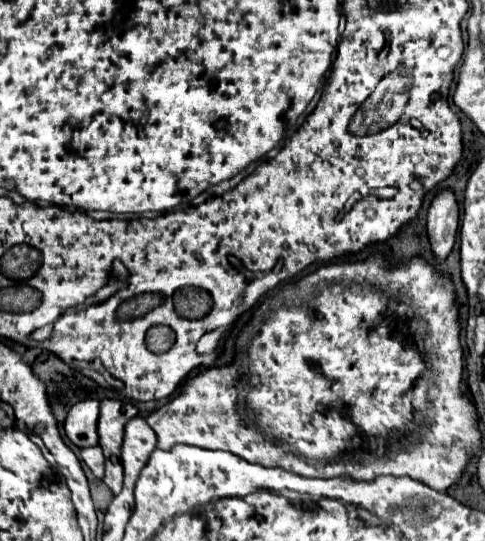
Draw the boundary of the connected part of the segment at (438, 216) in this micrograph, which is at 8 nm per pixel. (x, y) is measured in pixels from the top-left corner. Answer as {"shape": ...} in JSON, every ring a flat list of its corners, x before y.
{"shape":[[442,191,428,211,428,239,438,261,446,261,458,229,458,205,452,191]]}

